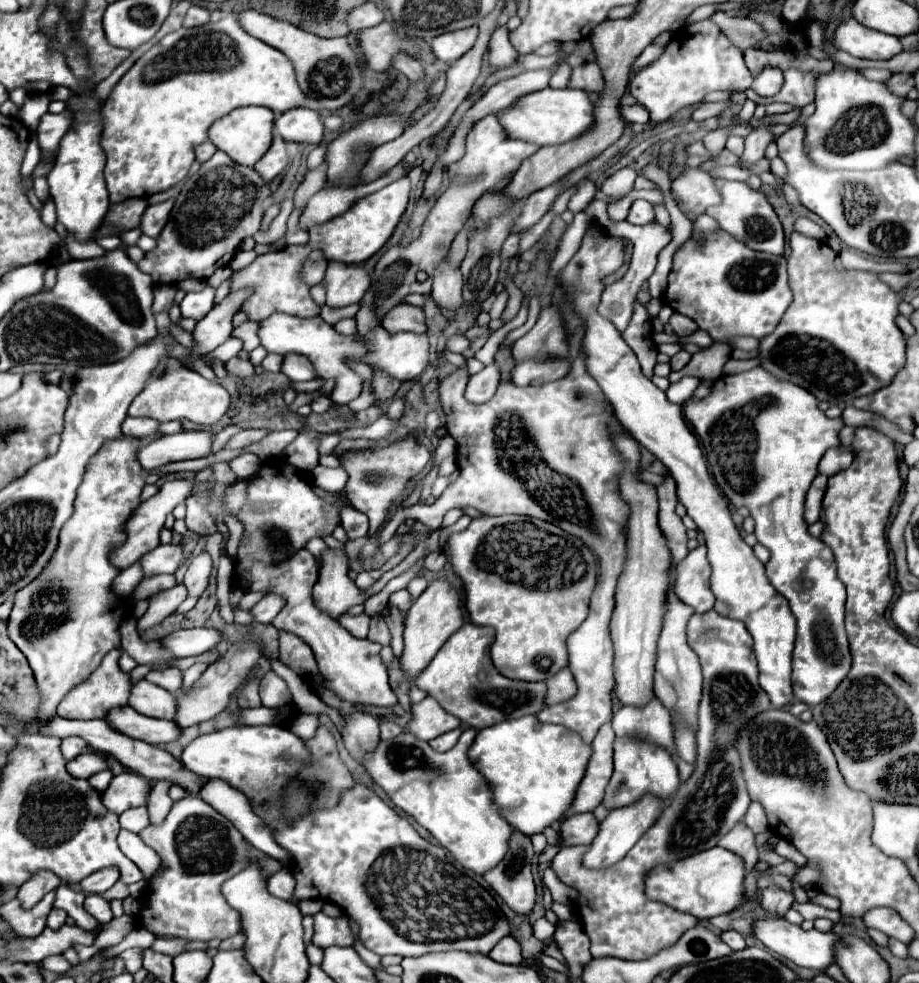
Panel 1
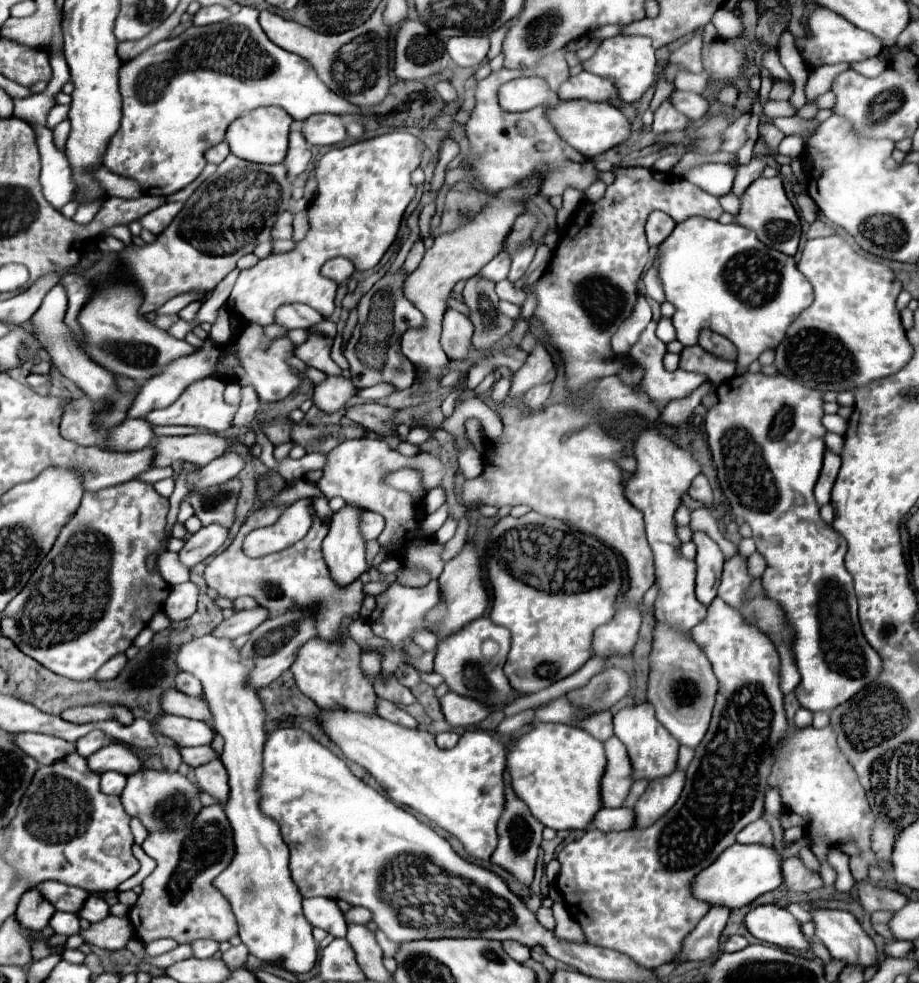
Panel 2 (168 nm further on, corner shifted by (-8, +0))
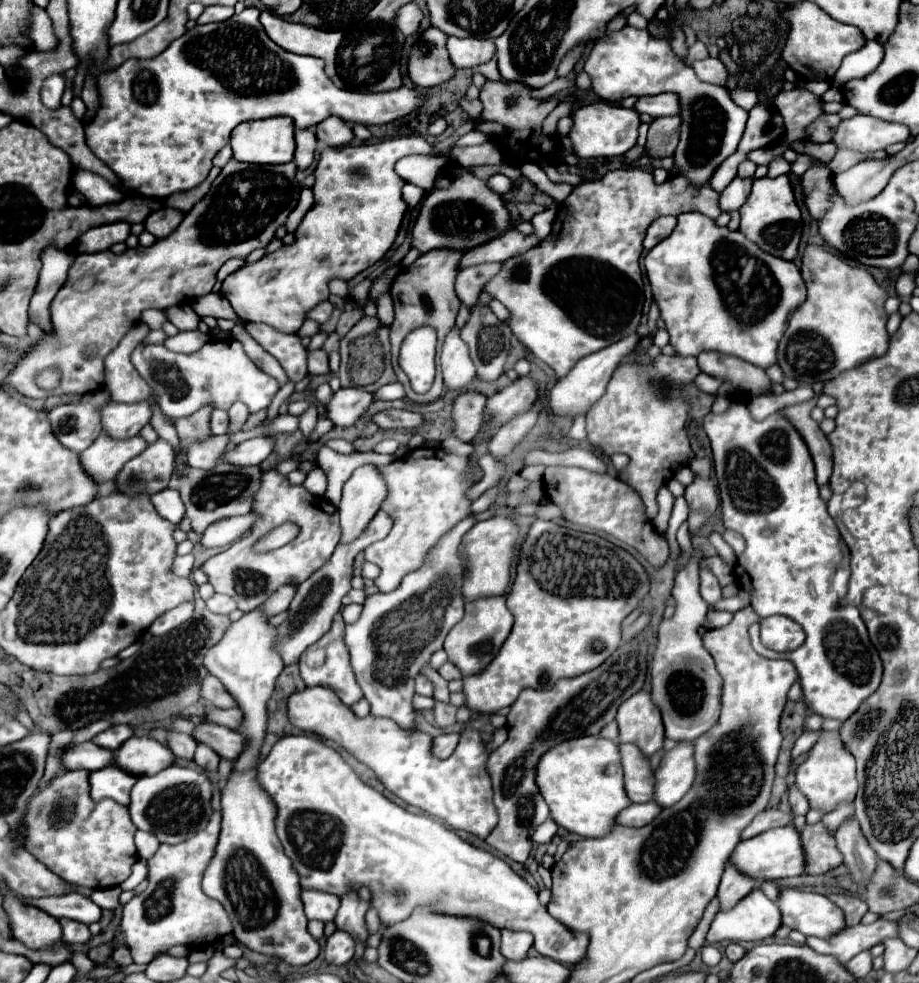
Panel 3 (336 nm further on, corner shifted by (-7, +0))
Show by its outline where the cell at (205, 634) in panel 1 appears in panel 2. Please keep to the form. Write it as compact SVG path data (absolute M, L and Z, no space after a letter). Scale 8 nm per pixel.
M255 608L255 610L237 610L231 618L223 620L217 630L213 630L215 638L229 638L235 640L243 634L249 634L253 628L257 628L261 622L265 622L269 616L267 608Z

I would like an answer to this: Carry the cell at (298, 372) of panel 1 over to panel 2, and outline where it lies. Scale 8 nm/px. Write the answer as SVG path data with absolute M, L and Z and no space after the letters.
M327 376L323 382L315 384L313 402L323 412L331 414L331 412L337 412L337 410L345 408L347 400L351 396L355 396L355 392L357 390L355 390L351 380L347 380L343 376Z

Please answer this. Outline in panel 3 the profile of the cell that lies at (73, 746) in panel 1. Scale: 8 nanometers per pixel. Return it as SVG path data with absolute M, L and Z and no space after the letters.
M112 726L112 728L104 730L104 732L100 732L98 736L94 736L92 742L96 742L102 748L116 750L116 748L120 748L132 736L134 736L134 728L132 726Z

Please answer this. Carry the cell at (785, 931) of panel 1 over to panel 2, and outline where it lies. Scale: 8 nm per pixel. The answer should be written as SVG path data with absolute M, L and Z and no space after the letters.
M775 904L753 908L745 916L745 926L755 938L775 944L779 948L793 948L805 952L811 950L811 940L803 934L797 918Z

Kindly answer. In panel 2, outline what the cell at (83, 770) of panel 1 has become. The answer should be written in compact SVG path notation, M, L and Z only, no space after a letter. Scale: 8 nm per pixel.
M123 744L103 746L101 750L97 750L97 754L91 754L87 758L87 762L89 762L89 768L97 774L115 770L115 772L129 776L129 774L135 774L137 770L141 770L139 758L133 754L133 750L129 746L123 746Z

